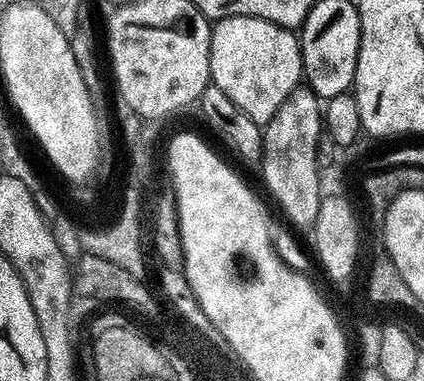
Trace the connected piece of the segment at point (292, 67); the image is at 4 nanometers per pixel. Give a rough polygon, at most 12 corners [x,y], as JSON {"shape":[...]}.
{"shape":[[211,29],[211,82],[266,128],[304,82],[296,32]]}

